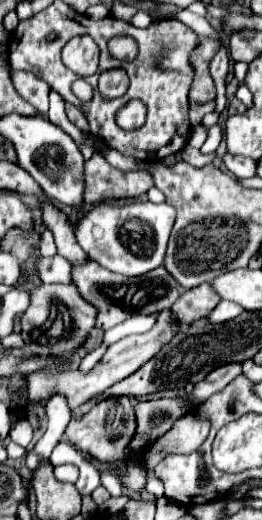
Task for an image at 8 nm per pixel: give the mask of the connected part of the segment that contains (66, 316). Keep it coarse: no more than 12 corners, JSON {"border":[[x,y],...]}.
{"border":[[42,285],[22,315],[26,349],[66,355],[96,327],[74,285]]}

